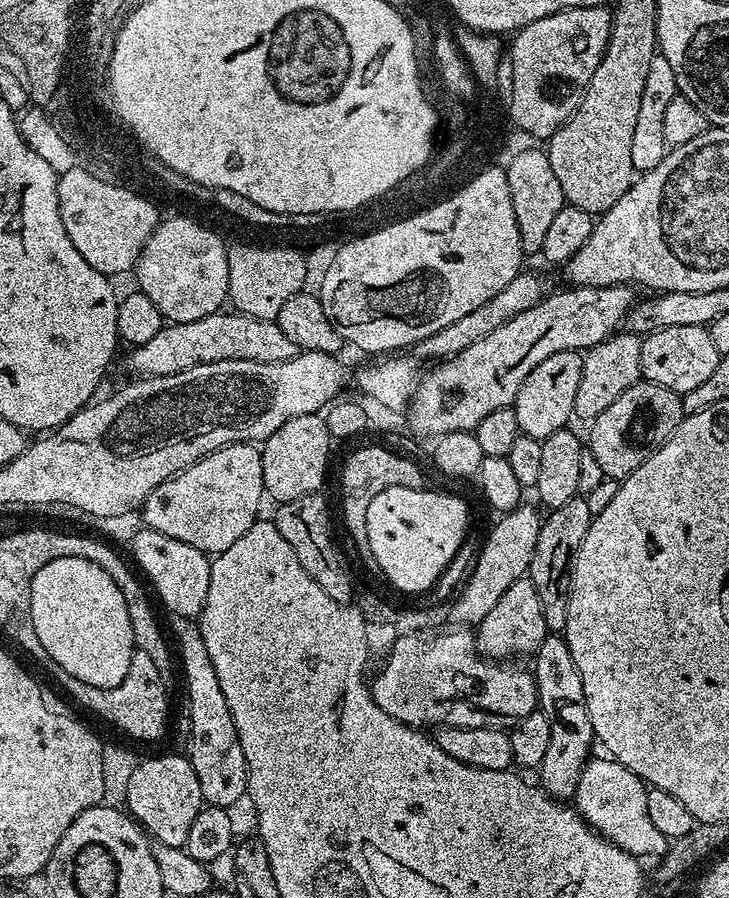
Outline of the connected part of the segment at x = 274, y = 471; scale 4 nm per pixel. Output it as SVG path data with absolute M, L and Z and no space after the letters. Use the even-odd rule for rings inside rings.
M323 415L290 418L290 422L274 430L274 434L263 441L260 457L265 493L271 499L273 496L277 505L319 493L324 484L324 475L328 472L328 451L332 447L334 441L328 435Z

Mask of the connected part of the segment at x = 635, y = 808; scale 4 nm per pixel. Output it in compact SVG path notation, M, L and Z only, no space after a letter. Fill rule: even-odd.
M611 758L604 760L589 759L582 770L582 776L578 778L578 786L574 797L574 807L580 813L580 817L594 829L599 836L604 836L610 843L616 844L622 850L626 850L630 855L637 858L644 856L654 856L654 858L663 857L669 848L667 838L653 826L650 819L650 813L646 807L646 794L649 785L643 780L639 780L626 766L622 766L618 761Z

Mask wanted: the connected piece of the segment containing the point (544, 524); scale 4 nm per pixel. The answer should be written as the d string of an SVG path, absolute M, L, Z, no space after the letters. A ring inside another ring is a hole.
M577 498L562 502L541 519L538 530L538 546L534 546L534 558L528 567L527 579L538 590L538 602L542 602L542 618L549 633L563 633L568 609L568 585L572 583L572 563L578 554L578 546L586 538L586 530L592 525L592 511L587 499Z

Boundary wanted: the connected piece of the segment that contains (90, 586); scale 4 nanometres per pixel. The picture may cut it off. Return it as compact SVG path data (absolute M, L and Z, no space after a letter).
M54 558L54 562L46 562L46 566L34 574L34 582L30 586L30 610L34 634L38 634L42 650L46 650L49 658L62 666L66 674L78 678L78 682L99 688L113 688L126 678L126 670L130 670L132 653L137 651L137 646L122 590L118 590L114 578L110 578L102 566L86 558Z

